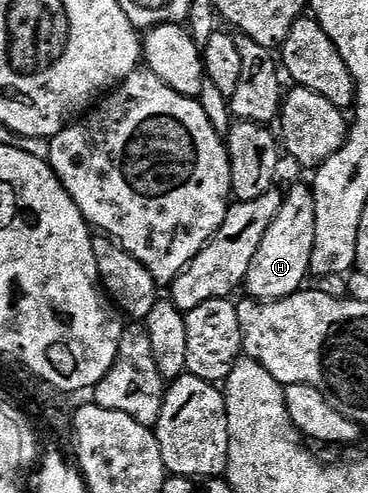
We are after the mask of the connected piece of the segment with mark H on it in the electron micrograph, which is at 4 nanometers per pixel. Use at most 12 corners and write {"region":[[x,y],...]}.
{"region":[[286,192],[246,290],[256,300],[301,291],[321,233],[319,201]]}

